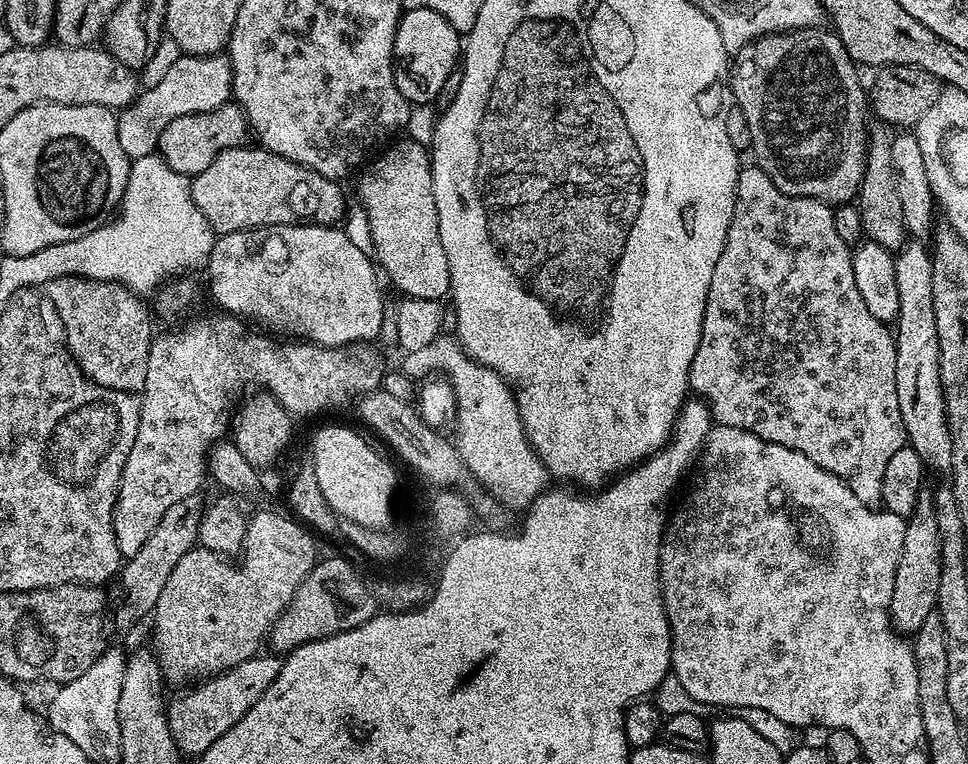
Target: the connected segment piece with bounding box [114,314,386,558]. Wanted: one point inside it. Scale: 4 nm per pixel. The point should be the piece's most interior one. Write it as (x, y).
(190, 378)

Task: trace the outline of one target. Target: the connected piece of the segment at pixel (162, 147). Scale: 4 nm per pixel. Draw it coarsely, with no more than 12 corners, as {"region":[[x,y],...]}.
{"region":[[240,105],[175,118],[158,152],[186,177],[249,139]]}

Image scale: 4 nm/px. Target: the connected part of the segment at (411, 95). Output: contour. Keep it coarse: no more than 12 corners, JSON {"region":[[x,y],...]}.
{"region":[[410,8],[392,73],[409,104],[435,101],[462,56],[461,33]]}

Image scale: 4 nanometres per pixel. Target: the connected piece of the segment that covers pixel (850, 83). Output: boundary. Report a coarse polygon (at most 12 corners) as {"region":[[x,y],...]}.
{"region":[[824,26],[730,60],[751,155],[782,190],[855,201],[866,88]]}

